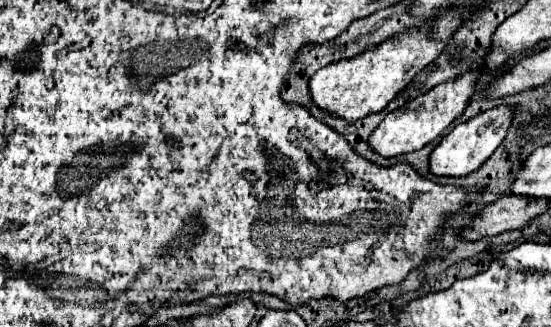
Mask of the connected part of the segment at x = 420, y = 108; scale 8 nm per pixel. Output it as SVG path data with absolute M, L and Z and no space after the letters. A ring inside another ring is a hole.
M476 72L462 74L454 82L444 82L440 86L432 88L428 94L422 94L422 96L406 102L404 106L396 108L372 132L370 148L378 156L384 156L384 158L398 158L402 154L424 148L426 144L436 140L442 134L442 130L448 128L452 124L452 120L456 120L464 112L464 108L468 104L468 98L474 92L474 82L476 80L478 80Z

